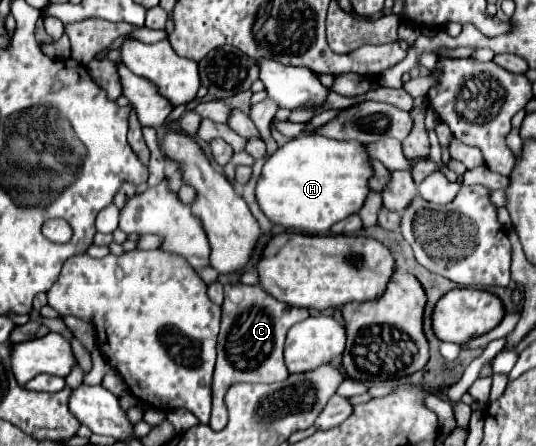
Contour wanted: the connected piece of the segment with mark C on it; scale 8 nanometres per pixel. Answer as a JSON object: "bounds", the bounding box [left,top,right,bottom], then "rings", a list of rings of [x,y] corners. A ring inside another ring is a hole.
{"bounds":[210,285,308,429],"rings":[[[224,285],[222,325],[218,335],[218,361],[212,381],[212,417],[210,427],[222,429],[228,421],[224,407],[226,387],[234,383],[276,383],[288,379],[288,369],[282,359],[286,331],[308,317],[308,309],[292,307],[262,291],[260,285]]]}

